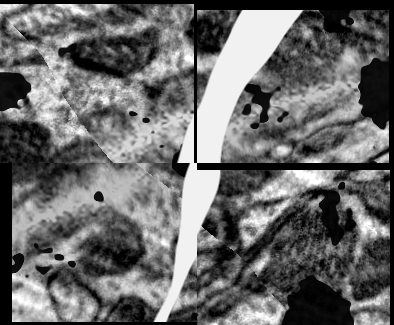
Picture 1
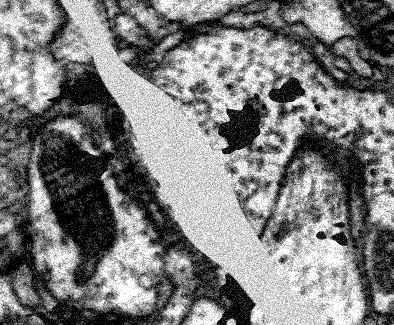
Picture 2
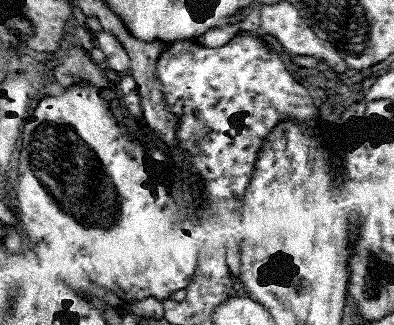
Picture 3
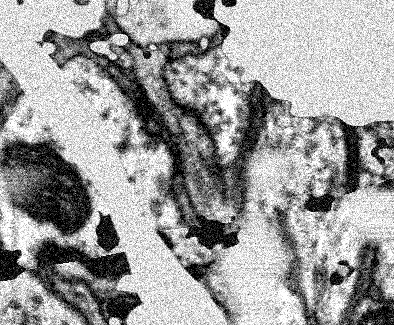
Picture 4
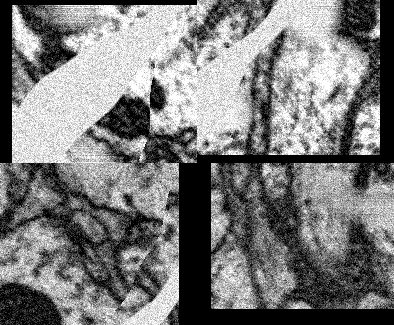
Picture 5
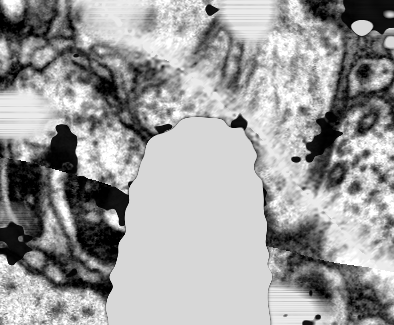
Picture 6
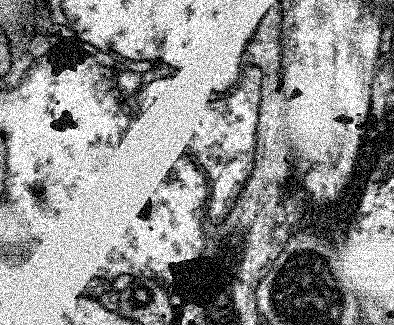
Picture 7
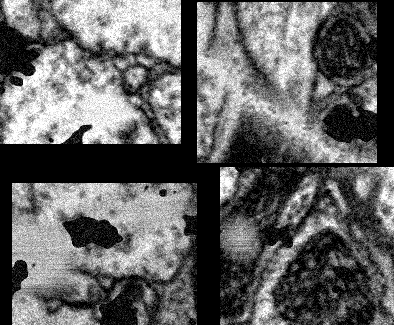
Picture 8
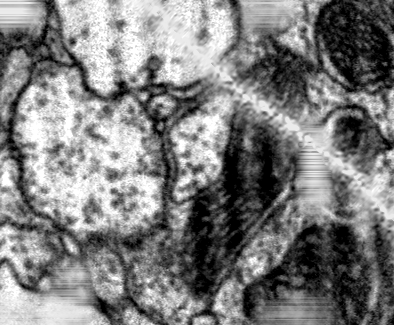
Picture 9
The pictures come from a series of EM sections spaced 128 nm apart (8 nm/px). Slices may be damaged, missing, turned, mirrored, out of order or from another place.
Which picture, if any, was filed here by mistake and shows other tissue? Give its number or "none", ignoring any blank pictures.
1

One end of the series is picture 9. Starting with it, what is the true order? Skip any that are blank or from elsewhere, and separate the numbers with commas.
9, 8, 7, 6, 5, 4, 3, 2

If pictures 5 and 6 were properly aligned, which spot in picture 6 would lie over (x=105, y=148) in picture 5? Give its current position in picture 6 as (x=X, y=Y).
(x=100, y=283)

